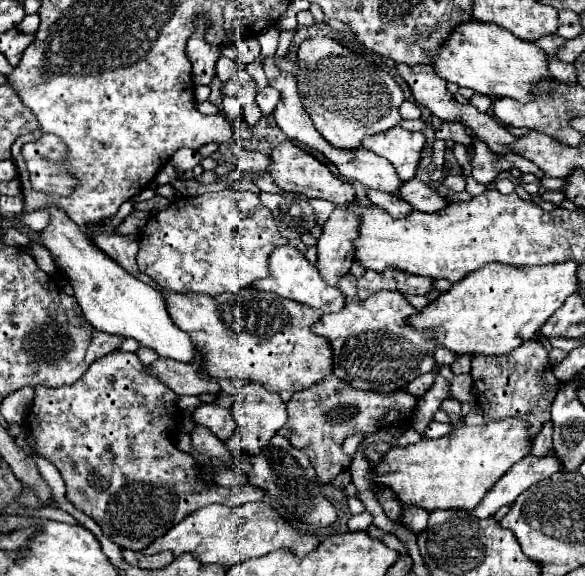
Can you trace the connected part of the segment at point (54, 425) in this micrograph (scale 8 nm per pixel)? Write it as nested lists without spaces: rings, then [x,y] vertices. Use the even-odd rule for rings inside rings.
[[[114,350],[98,360],[70,386],[34,386],[34,404],[26,416],[24,428],[30,430],[36,452],[52,462],[66,484],[66,498],[90,516],[102,532],[120,548],[126,550],[144,550],[156,538],[166,534],[172,526],[184,520],[188,514],[210,504],[224,506],[244,506],[250,502],[260,502],[264,492],[252,484],[244,486],[208,486],[200,478],[200,468],[190,454],[180,452],[172,438],[170,430],[176,426],[176,402],[174,394],[166,384],[160,384],[154,376],[144,372],[144,364],[136,354]]]

